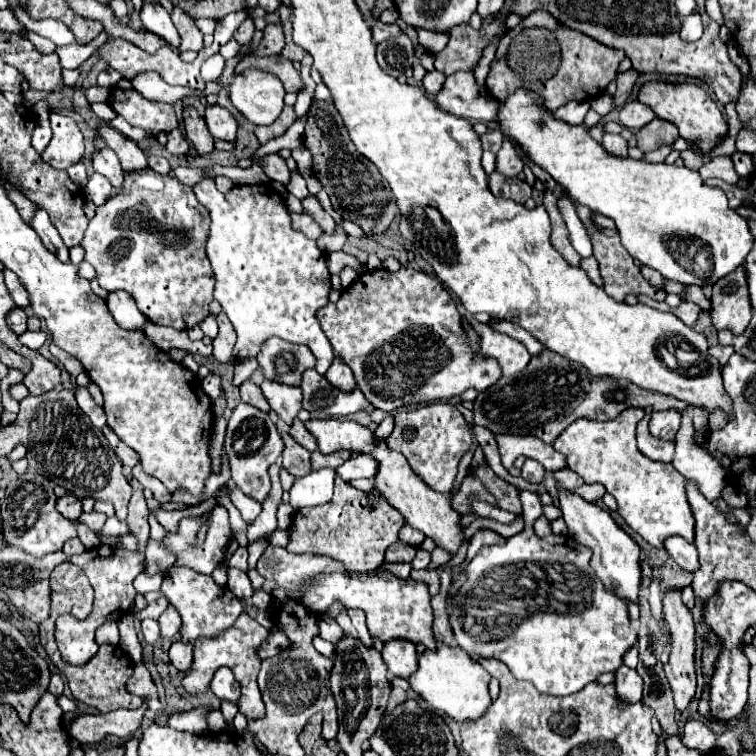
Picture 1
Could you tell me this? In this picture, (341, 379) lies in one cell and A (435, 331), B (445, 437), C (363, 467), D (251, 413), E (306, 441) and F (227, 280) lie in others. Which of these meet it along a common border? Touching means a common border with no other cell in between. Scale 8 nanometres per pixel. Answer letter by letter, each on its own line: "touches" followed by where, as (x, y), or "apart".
A: touches (348, 367)
B: apart
C: apart
D: apart
E: apart
F: touches (330, 365)

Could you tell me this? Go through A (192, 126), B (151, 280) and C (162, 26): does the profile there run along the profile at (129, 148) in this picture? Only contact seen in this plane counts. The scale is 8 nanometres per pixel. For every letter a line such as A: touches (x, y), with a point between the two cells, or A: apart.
A: apart
B: touches (136, 171)
C: apart

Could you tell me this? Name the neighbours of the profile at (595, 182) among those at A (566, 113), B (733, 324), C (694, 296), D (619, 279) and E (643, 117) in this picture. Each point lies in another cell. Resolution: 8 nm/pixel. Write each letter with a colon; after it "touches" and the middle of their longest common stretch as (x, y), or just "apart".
A: touches (565, 120)
B: touches (726, 274)
C: touches (693, 284)
D: touches (627, 250)
E: apart

